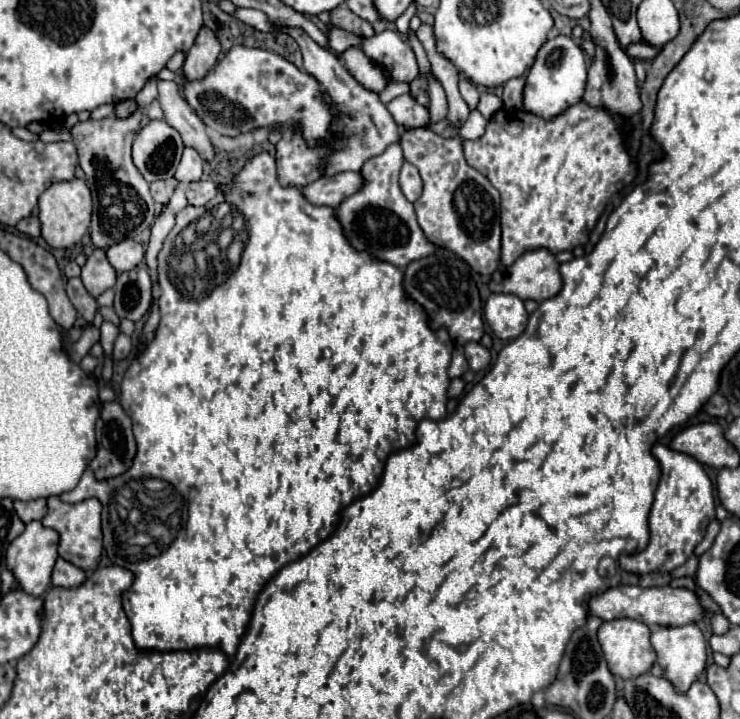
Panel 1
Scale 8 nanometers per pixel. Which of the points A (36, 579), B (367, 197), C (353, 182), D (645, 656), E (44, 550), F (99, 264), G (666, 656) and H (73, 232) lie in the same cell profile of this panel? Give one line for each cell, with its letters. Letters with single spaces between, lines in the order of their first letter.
A E
B
C
D
F
G
H

